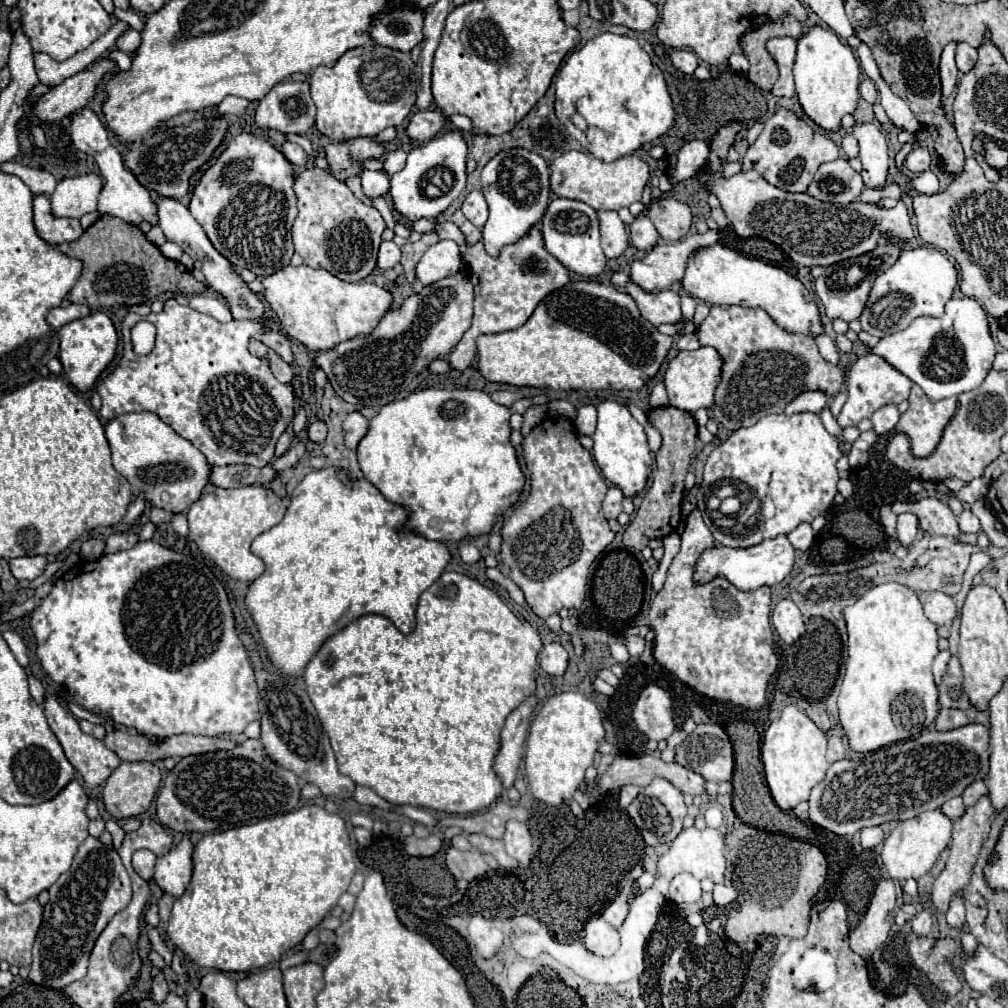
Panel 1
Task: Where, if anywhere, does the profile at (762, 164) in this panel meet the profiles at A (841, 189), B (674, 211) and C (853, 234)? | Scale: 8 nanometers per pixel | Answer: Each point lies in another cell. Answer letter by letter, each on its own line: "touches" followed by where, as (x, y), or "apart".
A: touches (817, 169)
B: apart
C: touches (771, 183)

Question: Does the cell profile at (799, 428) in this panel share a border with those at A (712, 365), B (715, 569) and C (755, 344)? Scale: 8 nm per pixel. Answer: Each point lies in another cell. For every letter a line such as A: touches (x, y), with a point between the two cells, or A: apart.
A: apart
B: touches (750, 545)
C: touches (758, 421)

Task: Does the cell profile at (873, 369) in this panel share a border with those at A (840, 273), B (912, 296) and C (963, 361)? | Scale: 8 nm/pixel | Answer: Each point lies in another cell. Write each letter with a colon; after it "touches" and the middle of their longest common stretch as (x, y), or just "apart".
A: apart
B: apart
C: touches (892, 366)

